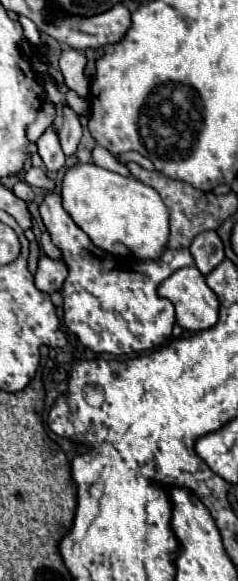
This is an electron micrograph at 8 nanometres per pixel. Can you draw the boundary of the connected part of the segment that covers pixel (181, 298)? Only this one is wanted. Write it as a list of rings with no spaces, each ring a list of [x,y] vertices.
[[[196,266],[180,268],[158,286],[158,296],[168,298],[176,308],[176,322],[190,332],[212,328],[218,320],[218,298],[206,286]]]

